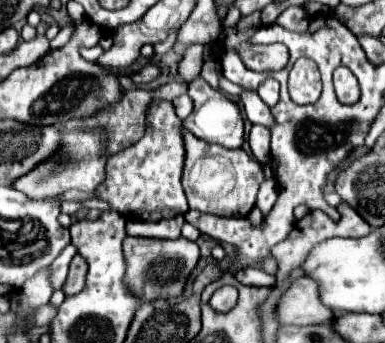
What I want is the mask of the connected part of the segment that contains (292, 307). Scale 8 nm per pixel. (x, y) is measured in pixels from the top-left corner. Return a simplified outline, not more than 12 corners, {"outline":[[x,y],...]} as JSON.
{"outline":[[299,277],[281,297],[283,325],[333,323],[319,285]]}

